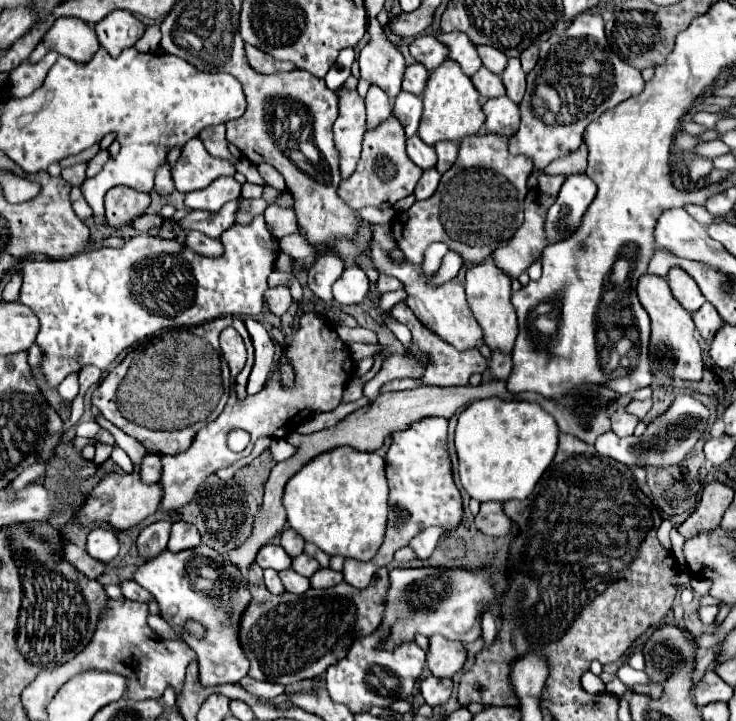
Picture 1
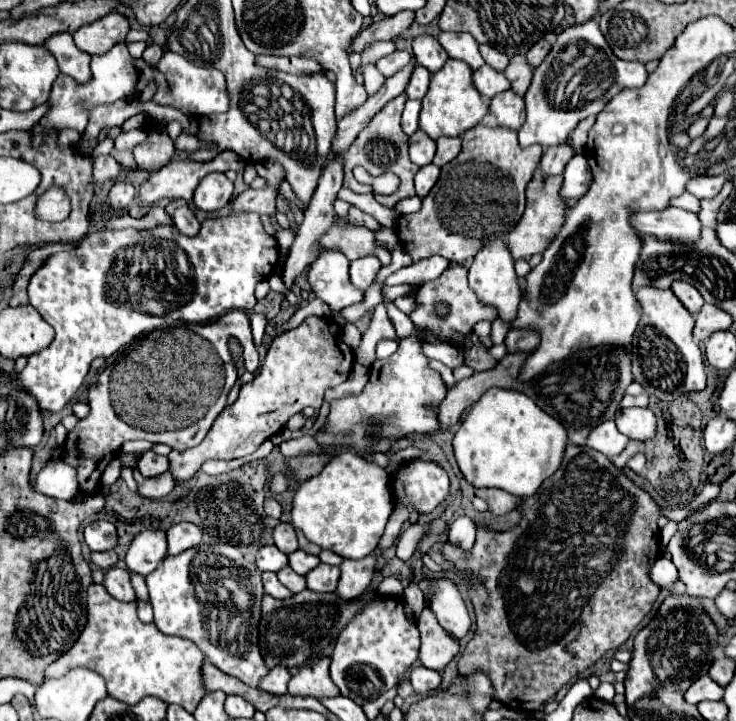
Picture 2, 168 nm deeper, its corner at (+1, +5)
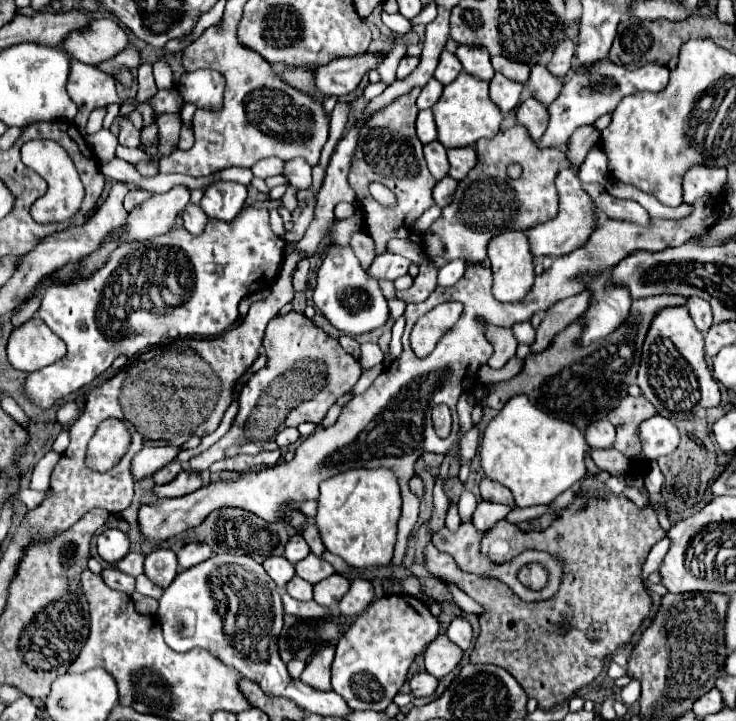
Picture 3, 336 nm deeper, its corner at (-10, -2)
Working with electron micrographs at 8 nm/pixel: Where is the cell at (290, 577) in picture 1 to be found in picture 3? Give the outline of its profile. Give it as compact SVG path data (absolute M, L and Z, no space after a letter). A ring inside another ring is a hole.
M295 576L291 578L291 582L285 586L285 590L295 598L295 600L313 600L313 584L309 584L307 580Z

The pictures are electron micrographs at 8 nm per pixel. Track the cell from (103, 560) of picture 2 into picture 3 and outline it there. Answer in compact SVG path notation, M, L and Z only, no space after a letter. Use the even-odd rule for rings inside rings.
M129 552L125 558L121 558L115 568L129 574L129 576L139 576L143 572L143 554L137 554L137 552Z

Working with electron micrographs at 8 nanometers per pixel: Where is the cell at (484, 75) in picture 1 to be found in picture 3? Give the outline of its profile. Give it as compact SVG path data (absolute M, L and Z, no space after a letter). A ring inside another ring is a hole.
M495 72L495 76L489 82L489 96L503 112L509 112L519 104L521 90L523 90L523 84L511 82L509 78L505 78L499 72Z

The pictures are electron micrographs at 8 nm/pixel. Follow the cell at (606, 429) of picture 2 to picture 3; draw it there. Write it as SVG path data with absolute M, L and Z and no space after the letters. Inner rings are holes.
M597 420L587 428L585 440L591 448L611 448L615 442L615 426L609 420Z

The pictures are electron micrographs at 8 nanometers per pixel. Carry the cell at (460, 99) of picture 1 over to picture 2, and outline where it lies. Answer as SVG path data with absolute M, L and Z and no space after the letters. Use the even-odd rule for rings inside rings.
M448 59L446 65L430 79L430 89L422 99L420 129L426 131L430 139L438 139L442 135L460 137L464 131L476 127L486 113L488 105L482 101L478 89L472 83L472 69L464 61Z

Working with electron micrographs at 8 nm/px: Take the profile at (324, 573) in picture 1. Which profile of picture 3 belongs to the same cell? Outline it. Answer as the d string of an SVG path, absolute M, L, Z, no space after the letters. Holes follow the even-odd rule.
M331 574L329 578L315 584L313 600L321 606L335 606L339 602L339 598L343 598L343 594L347 594L349 586L351 586L349 578L345 578L341 574Z

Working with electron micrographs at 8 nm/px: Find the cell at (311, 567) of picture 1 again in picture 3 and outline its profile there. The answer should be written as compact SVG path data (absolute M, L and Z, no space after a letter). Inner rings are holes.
M309 554L301 562L297 562L295 570L297 570L297 576L301 576L303 580L307 580L311 584L317 584L317 582L325 580L327 576L335 574L335 570L329 566L329 562L325 562L323 558L317 558L313 554Z

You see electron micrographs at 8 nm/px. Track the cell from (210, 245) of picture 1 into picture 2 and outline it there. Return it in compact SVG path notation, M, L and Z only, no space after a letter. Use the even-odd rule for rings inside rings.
M190 207L176 209L174 215L172 215L172 221L178 227L178 231L182 231L188 237L192 237L192 235L196 235L196 231L200 231L200 223L194 217L194 211Z

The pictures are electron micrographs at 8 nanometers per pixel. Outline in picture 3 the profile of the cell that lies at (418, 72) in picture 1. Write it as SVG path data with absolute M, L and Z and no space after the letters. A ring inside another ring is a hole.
M431 78L431 82L421 90L421 94L419 94L419 98L417 98L417 106L419 106L419 110L431 108L431 106L439 100L441 90L443 90L443 84L437 82L435 78Z

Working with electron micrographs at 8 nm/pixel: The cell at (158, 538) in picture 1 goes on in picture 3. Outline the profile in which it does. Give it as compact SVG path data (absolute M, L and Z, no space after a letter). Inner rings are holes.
M159 548L159 550L153 550L151 554L145 556L145 576L161 586L161 588L167 588L171 584L171 580L177 576L177 556L173 550L169 548Z

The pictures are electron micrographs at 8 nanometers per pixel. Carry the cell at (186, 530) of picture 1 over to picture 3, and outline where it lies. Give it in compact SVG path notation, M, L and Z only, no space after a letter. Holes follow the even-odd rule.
M189 542L177 552L177 560L181 568L191 568L211 556L211 548L205 542Z

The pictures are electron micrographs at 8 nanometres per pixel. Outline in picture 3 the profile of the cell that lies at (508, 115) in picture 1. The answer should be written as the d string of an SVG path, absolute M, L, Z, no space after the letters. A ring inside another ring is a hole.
M527 98L523 100L517 110L515 110L515 116L517 116L517 124L525 126L529 136L537 142L541 138L541 134L545 132L547 128L547 106L541 104L539 100L535 98Z

